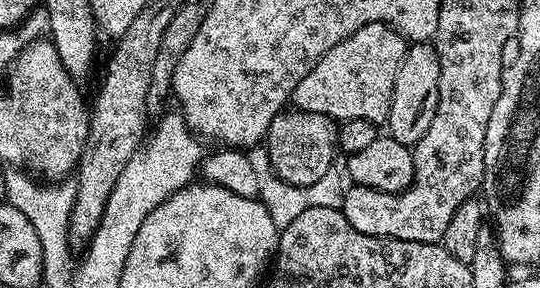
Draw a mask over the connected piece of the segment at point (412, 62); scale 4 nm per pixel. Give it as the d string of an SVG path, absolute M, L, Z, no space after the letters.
M418 41L409 44L406 55L402 59L402 67L398 67L398 75L394 79L394 95L390 99L390 115L386 122L387 136L398 143L415 147L430 131L430 122L434 119L434 111L438 111L438 71L440 60L438 51L432 41Z

